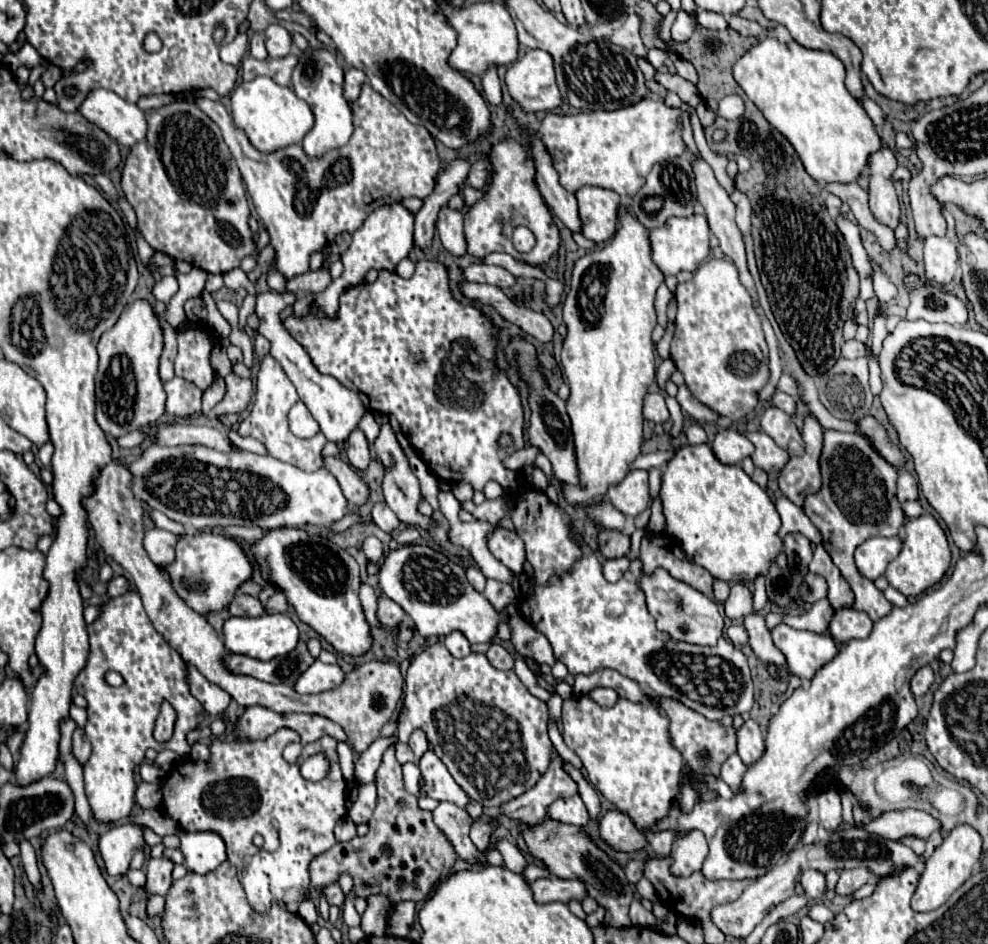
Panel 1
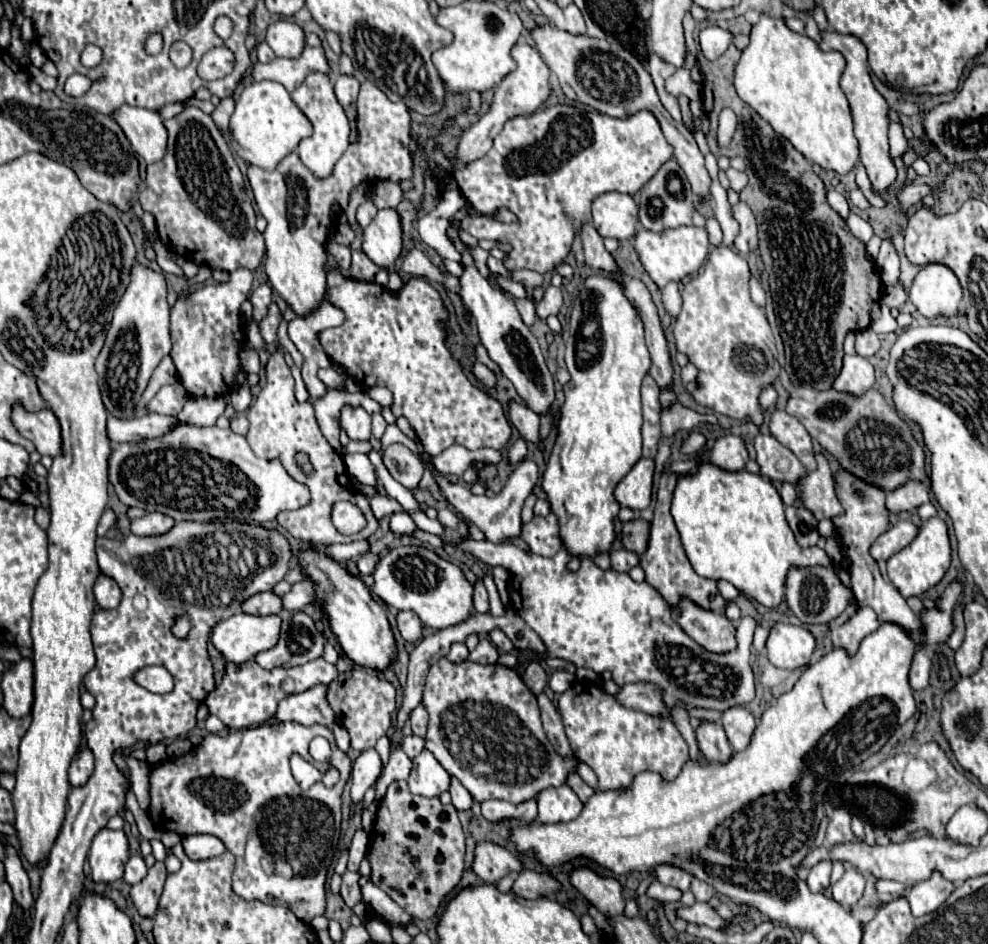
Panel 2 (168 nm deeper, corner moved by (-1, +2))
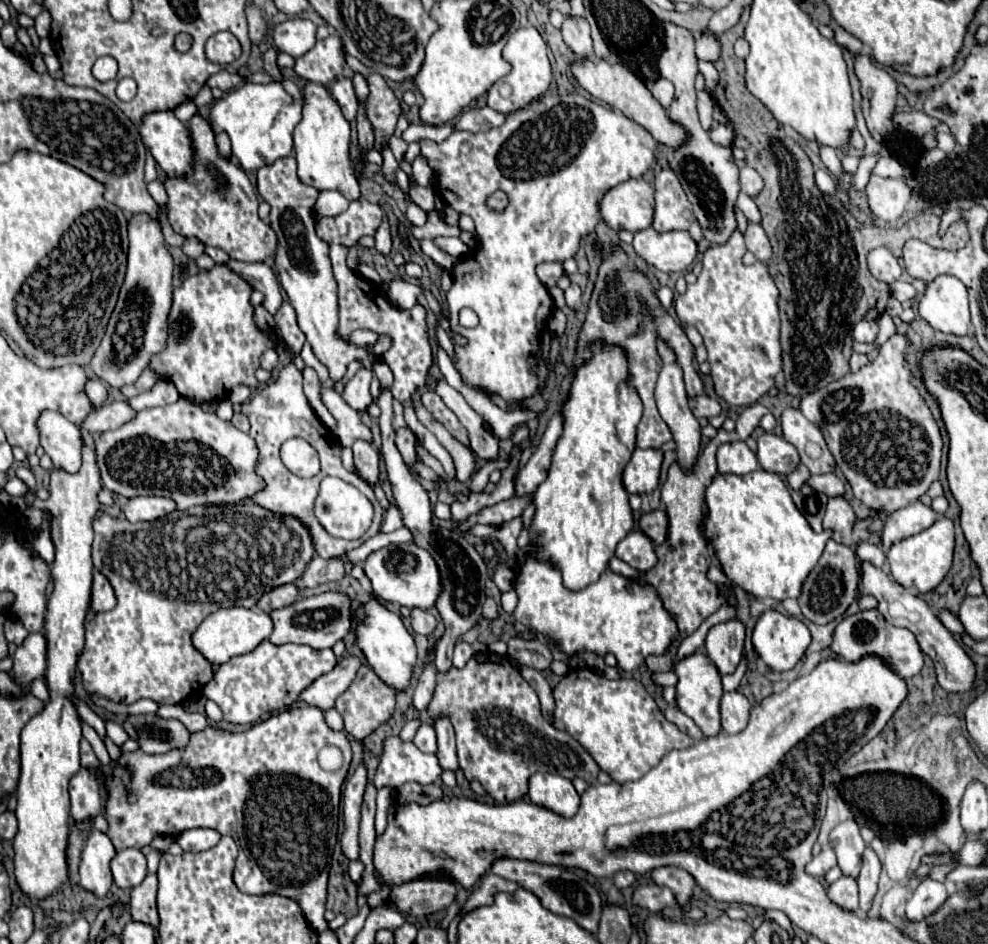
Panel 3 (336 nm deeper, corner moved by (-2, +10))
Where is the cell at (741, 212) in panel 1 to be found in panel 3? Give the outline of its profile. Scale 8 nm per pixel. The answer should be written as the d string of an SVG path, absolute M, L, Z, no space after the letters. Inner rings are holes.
M749 225L745 233L745 247L763 263L767 263L773 255L771 243L767 239L767 233L763 231L761 225Z

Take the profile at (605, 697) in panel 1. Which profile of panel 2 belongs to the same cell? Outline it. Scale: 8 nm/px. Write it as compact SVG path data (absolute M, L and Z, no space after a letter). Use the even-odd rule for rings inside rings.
M652 683L624 685L614 697L624 707L644 711L650 715L668 715L668 709L664 705L664 693Z

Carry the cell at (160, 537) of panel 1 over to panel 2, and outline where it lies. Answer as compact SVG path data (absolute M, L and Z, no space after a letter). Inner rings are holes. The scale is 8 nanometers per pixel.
M148 513L146 517L132 521L132 533L138 537L150 537L150 535L164 535L174 527L174 519L162 513Z

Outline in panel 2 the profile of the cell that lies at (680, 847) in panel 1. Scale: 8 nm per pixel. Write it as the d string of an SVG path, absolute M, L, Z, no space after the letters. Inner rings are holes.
M658 865L654 871L656 871L660 883L674 885L680 891L688 891L690 881L692 881L692 875L688 871L682 871L680 867L670 867L670 865Z

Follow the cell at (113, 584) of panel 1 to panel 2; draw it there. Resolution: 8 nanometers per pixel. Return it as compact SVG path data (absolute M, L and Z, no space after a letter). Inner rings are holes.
M100 575L94 585L94 597L102 609L114 609L122 599L122 591L118 583L114 583L114 579Z

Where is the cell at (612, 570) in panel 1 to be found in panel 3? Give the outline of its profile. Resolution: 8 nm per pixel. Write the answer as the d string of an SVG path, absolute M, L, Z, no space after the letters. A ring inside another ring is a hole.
M635 529L625 539L617 543L617 557L625 563L629 563L637 571L649 571L657 563L655 547L643 531Z

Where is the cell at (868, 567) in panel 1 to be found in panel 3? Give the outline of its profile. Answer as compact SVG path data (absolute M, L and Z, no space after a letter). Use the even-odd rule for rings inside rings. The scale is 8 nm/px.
M915 501L895 513L889 515L889 519L885 521L885 527L883 527L883 551L887 551L893 543L897 541L903 541L911 535L917 535L919 531L925 531L927 527L931 527L935 521L937 521L937 513L923 505L921 501Z

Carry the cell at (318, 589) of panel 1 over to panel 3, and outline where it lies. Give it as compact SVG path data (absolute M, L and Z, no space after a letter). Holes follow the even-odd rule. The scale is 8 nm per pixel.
M377 599L367 603L363 607L363 613L365 627L357 627L357 639L363 655L367 657L367 663L373 667L377 677L383 683L387 683L393 691L405 691L409 687L409 679L417 663L417 647L413 635L405 629L401 617L385 609Z

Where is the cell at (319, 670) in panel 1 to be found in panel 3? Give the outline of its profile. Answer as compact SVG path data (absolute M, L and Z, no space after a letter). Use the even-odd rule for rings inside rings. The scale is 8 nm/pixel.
M265 639L251 653L233 657L229 663L221 665L215 677L203 687L203 695L213 699L221 711L223 719L229 723L253 725L261 715L273 711L285 711L299 701L299 695L319 677L335 667L337 659L331 649L311 649L295 643L273 645Z

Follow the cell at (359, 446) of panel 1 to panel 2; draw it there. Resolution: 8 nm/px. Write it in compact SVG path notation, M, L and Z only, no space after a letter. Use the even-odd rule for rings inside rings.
M342 409L342 429L348 433L352 441L368 441L370 439L370 415L364 409Z

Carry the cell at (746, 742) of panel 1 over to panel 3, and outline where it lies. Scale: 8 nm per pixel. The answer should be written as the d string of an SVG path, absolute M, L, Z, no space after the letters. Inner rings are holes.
M737 691L723 693L719 707L721 707L721 729L725 733L739 733L747 725L751 705L741 693Z

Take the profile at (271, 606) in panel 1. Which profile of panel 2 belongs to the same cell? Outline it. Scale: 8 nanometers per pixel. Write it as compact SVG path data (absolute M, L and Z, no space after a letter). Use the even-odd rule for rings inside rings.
M300 581L294 583L292 589L282 597L282 609L286 611L302 611L308 603L312 603L312 583L310 581Z

